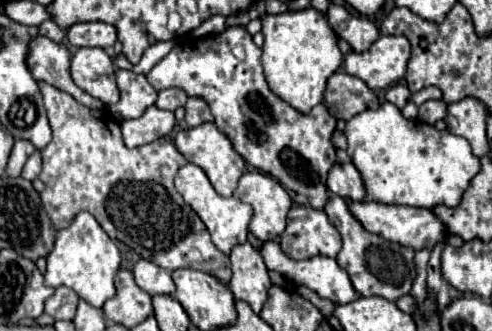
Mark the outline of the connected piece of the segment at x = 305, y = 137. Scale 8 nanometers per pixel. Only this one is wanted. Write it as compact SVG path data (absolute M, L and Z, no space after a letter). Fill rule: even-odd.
M243 26L177 44L153 66L147 80L157 92L181 88L187 96L203 98L215 116L215 126L231 140L245 162L271 174L281 186L305 194L311 208L325 208L329 198L325 178L335 164L335 148L331 144L335 118L323 104L315 106L311 114L301 114L269 90L261 68L261 48L255 46ZM237 48L241 48L241 52L237 52Z

